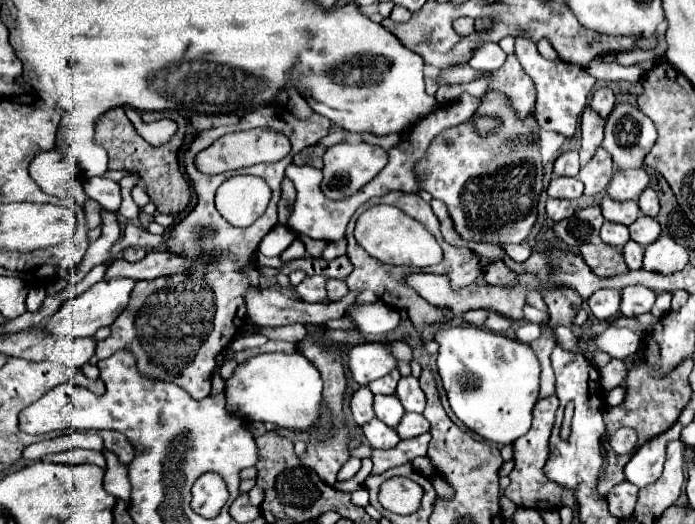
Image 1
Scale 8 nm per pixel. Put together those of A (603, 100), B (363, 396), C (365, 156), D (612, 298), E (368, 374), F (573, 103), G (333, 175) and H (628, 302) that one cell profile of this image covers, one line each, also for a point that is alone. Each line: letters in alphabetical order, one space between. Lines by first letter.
A
B
C G
D
E
F
H

